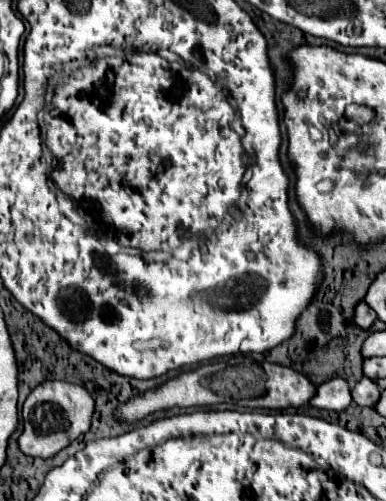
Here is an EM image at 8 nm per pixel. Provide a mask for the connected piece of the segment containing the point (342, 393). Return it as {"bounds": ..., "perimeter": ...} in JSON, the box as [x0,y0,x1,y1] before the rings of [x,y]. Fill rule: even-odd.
{"bounds":[310,377,352,411],"perimeter":[[[340,377],[324,381],[316,387],[316,395],[310,399],[312,407],[326,409],[326,411],[344,411],[352,403],[348,383]]]}

